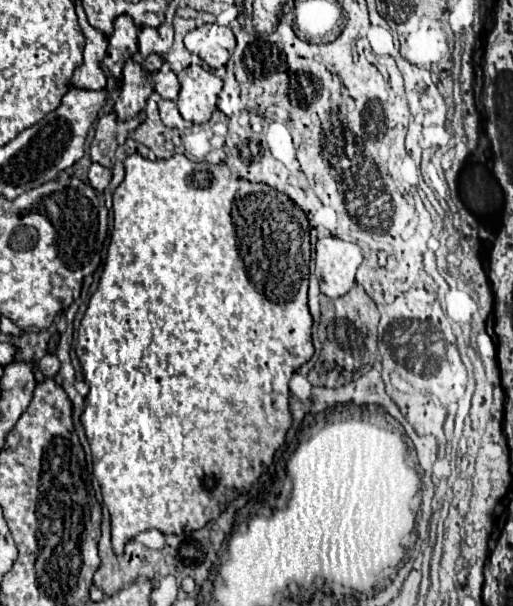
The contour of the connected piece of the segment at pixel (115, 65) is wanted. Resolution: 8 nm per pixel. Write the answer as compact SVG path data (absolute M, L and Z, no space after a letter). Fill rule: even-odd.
M118 16L114 22L114 34L108 38L108 50L100 66L108 80L122 76L122 68L132 54L138 52L138 28L130 16Z

